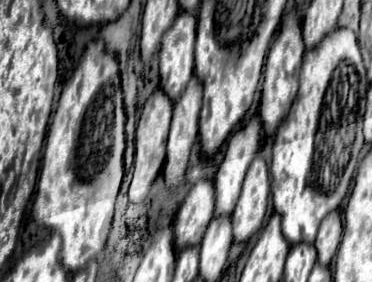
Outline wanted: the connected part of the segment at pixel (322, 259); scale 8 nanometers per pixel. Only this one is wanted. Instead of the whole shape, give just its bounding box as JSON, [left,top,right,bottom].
[316,212,342,266]

